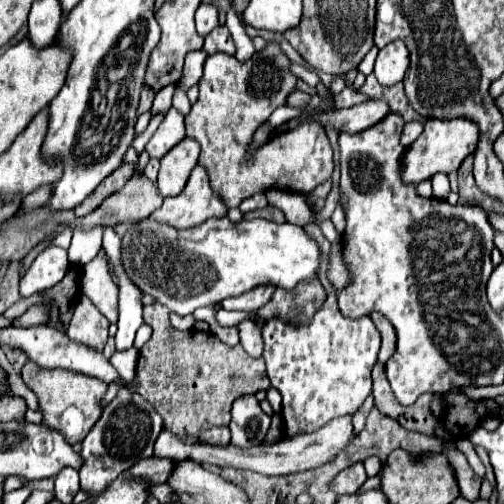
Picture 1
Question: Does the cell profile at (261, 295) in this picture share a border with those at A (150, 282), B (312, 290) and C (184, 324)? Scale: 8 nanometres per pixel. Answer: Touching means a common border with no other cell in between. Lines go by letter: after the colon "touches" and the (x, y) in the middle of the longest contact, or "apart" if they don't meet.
A: touches (248, 291)
B: touches (267, 301)
C: apart

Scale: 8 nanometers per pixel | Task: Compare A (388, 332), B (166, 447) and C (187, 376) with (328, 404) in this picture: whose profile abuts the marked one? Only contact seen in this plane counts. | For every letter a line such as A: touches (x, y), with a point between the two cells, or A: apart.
A: touches (379, 334)
B: touches (319, 428)
C: touches (266, 372)

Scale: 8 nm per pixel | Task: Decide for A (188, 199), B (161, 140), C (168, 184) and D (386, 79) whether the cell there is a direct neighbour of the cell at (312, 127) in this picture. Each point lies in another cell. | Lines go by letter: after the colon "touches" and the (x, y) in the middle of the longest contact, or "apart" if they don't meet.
A: touches (210, 186)
B: touches (184, 126)
C: touches (198, 143)
D: apart

